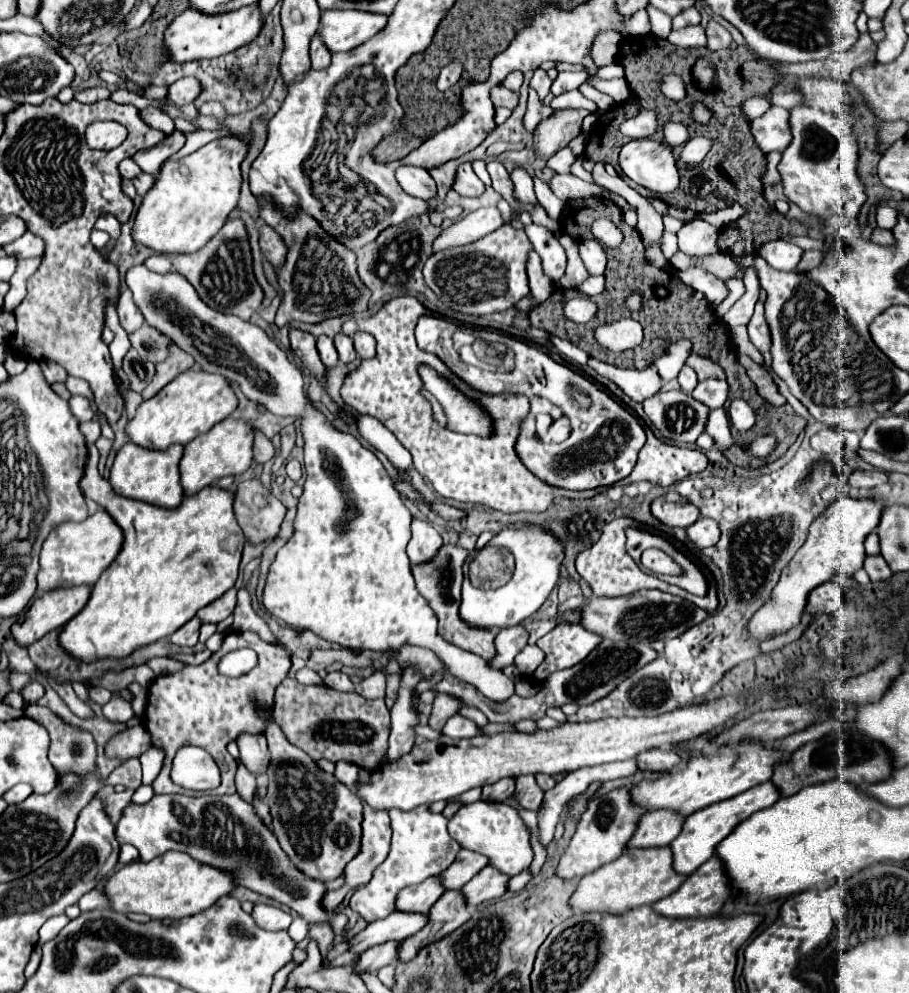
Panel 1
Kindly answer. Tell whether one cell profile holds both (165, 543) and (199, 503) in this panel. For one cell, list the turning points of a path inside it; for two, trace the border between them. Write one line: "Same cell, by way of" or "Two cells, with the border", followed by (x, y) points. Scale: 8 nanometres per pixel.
Same cell, by way of (173, 519)

